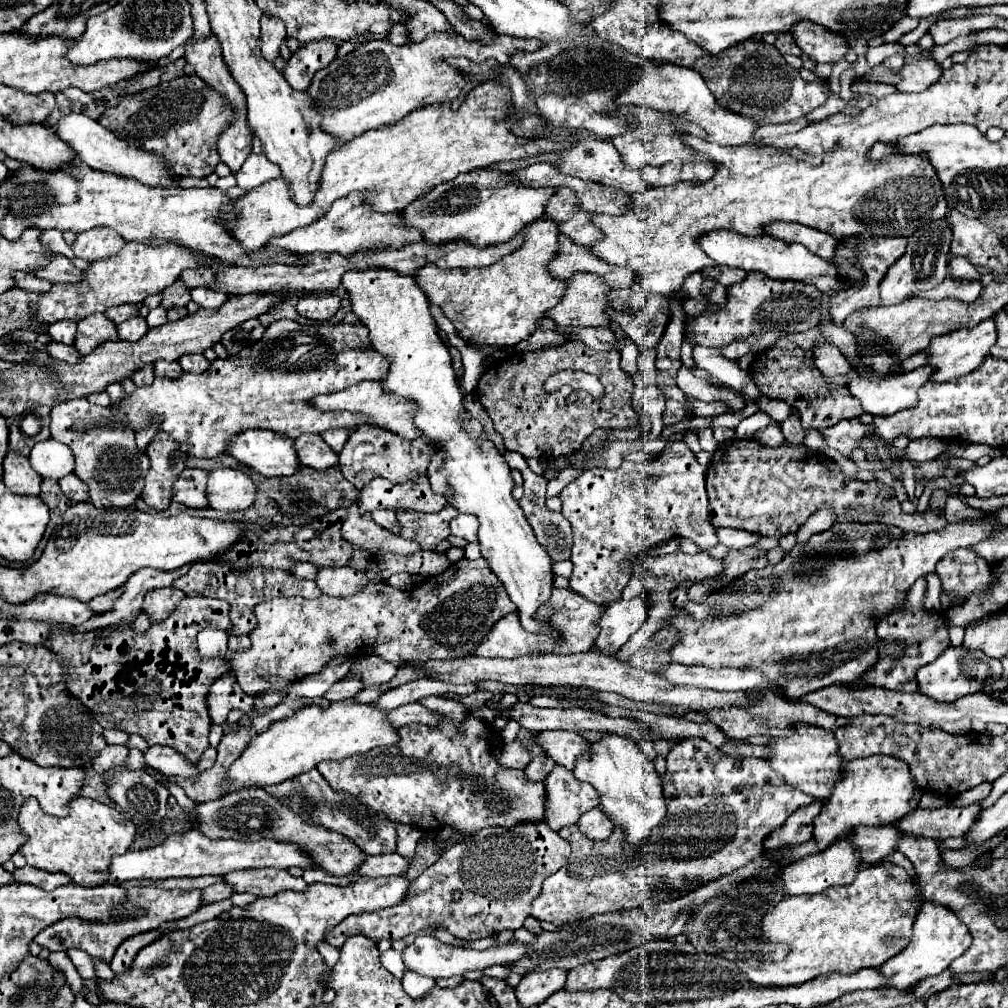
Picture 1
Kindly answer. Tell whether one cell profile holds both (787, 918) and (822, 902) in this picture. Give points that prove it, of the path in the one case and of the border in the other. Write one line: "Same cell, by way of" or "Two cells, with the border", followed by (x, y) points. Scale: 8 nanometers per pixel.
Same cell, by way of (804, 908)

